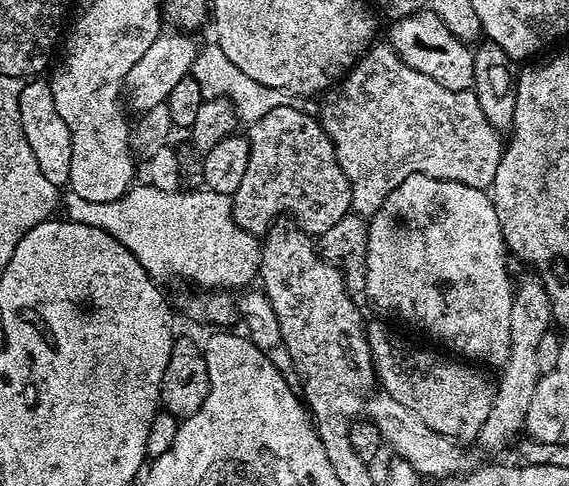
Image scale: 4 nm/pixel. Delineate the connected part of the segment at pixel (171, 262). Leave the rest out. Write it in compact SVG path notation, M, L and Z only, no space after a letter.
M134 185L123 198L115 201L83 201L83 197L79 197L79 193L74 191L69 191L66 196L63 199L63 211L65 207L64 214L72 222L103 229L108 235L118 239L150 273L158 276L178 275L181 279L198 283L203 287L201 289L245 289L250 286L248 283L252 279L254 282L258 278L261 269L261 243L258 236L247 233L233 220L232 198L223 193L208 189L163 192L152 185Z

